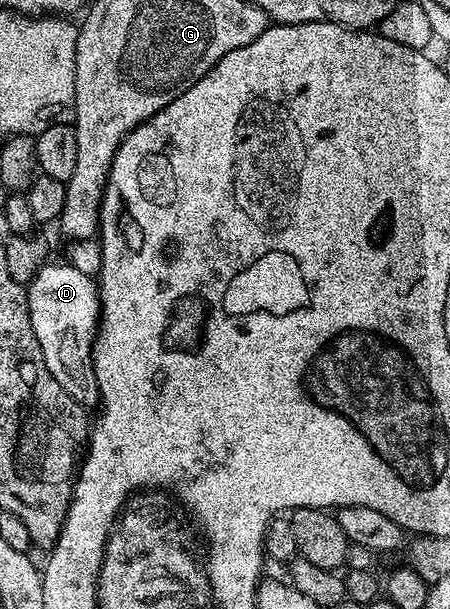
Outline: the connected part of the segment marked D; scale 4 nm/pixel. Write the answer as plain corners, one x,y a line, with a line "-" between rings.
47,262
27,285
31,330
39,338
39,350
43,350
43,362
51,370
51,378
86,406
96,405
97,379
93,373
93,343
99,335
101,322
101,294
96,279
67,262

